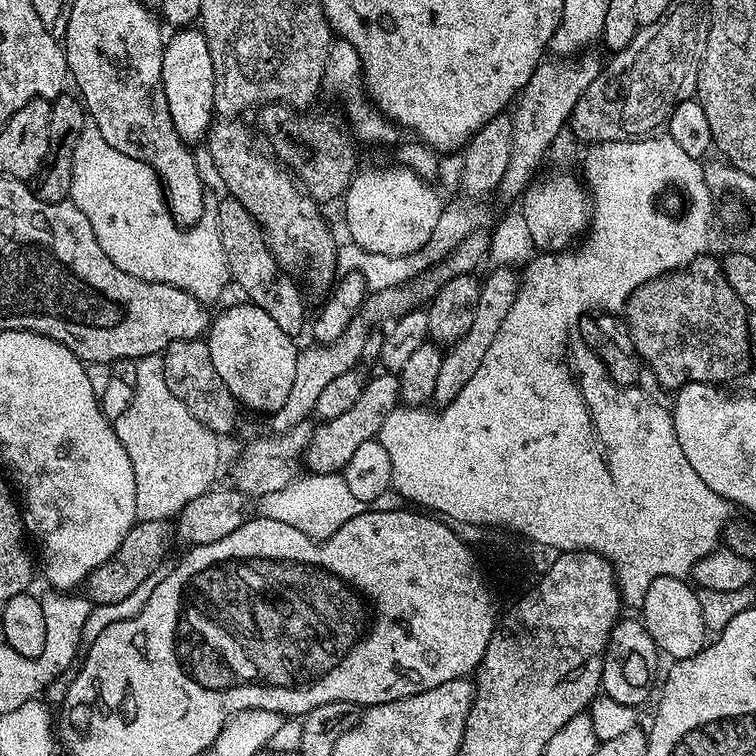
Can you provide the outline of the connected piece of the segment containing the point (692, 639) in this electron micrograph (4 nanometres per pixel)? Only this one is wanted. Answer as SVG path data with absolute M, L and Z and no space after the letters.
M663 576L656 578L650 584L650 590L646 590L646 598L642 605L642 623L644 629L650 634L650 638L654 638L657 649L661 653L664 652L668 656L672 656L673 661L690 660L694 654L698 654L704 648L706 643L706 629L703 622L702 604L699 601L700 593L691 584L688 585L687 579L678 576Z

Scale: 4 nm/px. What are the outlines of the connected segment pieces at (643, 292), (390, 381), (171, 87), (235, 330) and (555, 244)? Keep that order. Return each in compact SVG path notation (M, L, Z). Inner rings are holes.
M705 254L686 268L671 274L657 276L640 285L626 301L626 327L632 344L640 354L641 361L652 367L656 380L664 388L678 390L683 384L702 382L703 384L723 385L724 380L744 371L748 364L748 318L749 311L734 294L734 286L726 280L721 261L711 260Z
M386 370L374 378L369 377L355 404L348 412L334 419L321 421L312 431L311 442L302 457L307 469L313 473L339 473L348 464L351 455L362 443L375 439L382 423L400 402L400 380Z
M189 26L171 33L167 37L162 54L162 90L166 90L166 106L170 106L170 118L174 118L174 128L184 139L185 144L195 145L195 140L203 141L208 129L214 123L214 62L210 58L210 46L206 42L203 31L199 27Z
M251 302L243 303L230 305L217 320L215 317L211 321L206 333L210 359L214 361L214 370L218 370L222 382L226 382L230 394L234 394L237 402L245 409L253 408L256 412L271 414L282 410L282 406L286 406L290 386L294 383L298 344L293 337L286 334L286 330L278 327L278 322L274 322L274 318L270 318L270 314L266 314L266 310L262 310L257 304Z
M552 176L542 181L537 188L529 187L523 193L522 211L526 226L530 229L533 245L541 253L571 249L589 231L590 196L585 185L577 180L572 176Z

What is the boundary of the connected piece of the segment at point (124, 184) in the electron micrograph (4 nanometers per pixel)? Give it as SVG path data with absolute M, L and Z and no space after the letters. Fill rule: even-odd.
M91 122L85 123L82 134L78 138L78 146L72 151L72 203L90 218L90 226L94 226L94 234L98 238L98 246L106 250L106 258L118 266L118 270L126 270L126 274L134 274L145 278L170 278L176 288L184 288L201 302L216 300L230 284L226 254L222 250L222 234L218 230L218 210L222 199L219 187L204 189L204 213L198 223L181 227L168 211L168 201L164 199L164 185L160 177L149 164L138 158L132 158L110 146L102 136L102 130Z

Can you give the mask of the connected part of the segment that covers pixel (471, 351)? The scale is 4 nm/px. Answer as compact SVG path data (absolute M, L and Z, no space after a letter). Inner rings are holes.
M496 266L493 269L480 285L478 310L474 310L474 322L470 330L466 330L466 334L462 334L459 342L451 345L444 353L442 371L438 374L438 386L434 386L434 400L435 403L438 402L437 405L443 406L458 398L462 386L466 386L466 382L474 378L474 370L482 366L482 358L486 358L486 350L490 350L498 330L502 330L502 322L506 322L506 314L510 314L510 306L514 304L514 298L520 289L521 273L512 266Z

